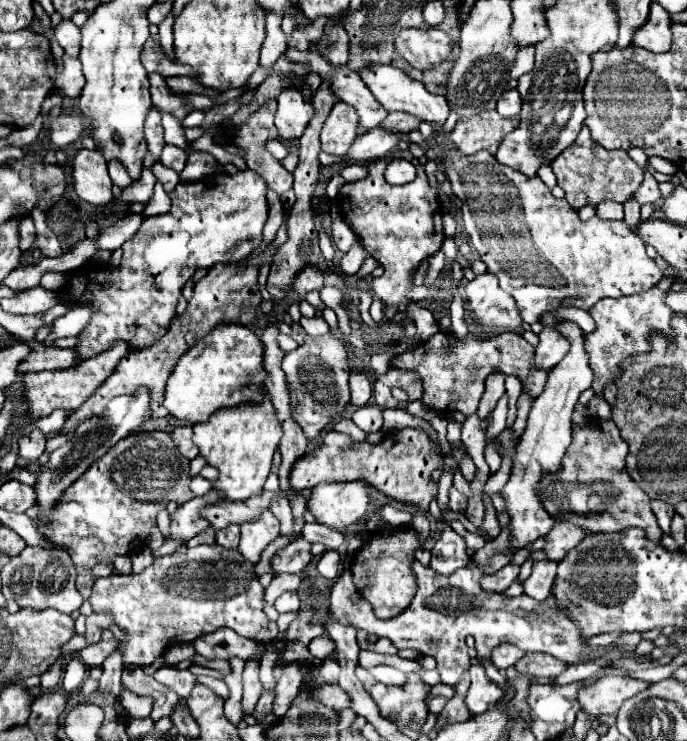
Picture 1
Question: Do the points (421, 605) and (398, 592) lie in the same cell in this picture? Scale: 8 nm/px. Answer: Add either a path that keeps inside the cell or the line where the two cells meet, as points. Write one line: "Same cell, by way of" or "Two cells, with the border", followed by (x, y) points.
Two cells, with the border (389, 619), (405, 611), (415, 598), (416, 575), (412, 568)

